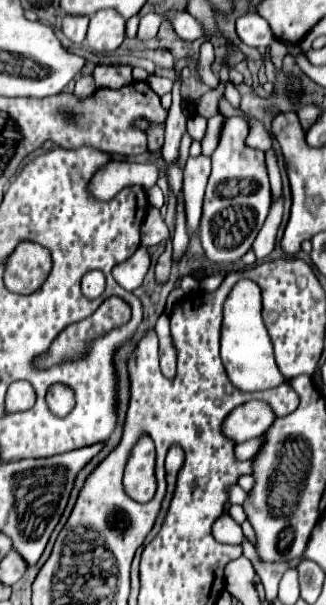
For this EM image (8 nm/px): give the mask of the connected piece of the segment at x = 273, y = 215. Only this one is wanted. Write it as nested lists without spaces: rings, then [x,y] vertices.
[[[283,195],[269,209],[267,221],[265,221],[263,229],[259,231],[255,243],[253,243],[253,251],[255,251],[257,259],[265,259],[275,249],[275,239],[277,239],[281,219],[283,219]]]

